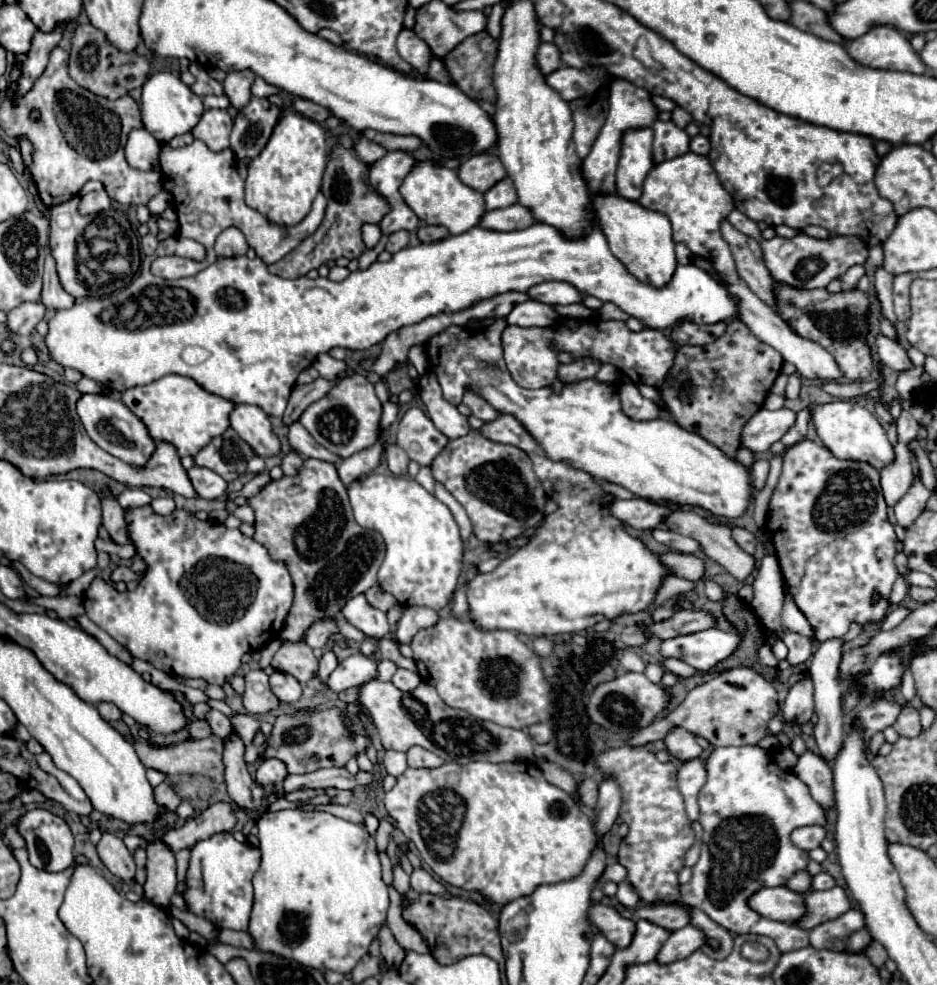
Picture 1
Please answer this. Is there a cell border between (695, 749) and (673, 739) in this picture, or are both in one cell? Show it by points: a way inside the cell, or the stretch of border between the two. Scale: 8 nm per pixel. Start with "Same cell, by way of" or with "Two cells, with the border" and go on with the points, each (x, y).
Same cell, by way of (683, 745)

